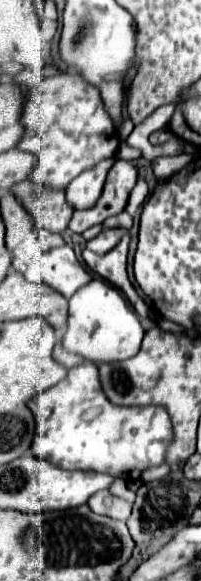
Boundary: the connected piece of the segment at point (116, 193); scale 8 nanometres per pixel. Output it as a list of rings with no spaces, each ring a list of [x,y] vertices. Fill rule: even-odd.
[[[117,159],[107,173],[107,181],[99,201],[95,203],[95,209],[75,211],[69,223],[69,229],[73,233],[83,233],[93,225],[103,223],[107,217],[119,215],[127,205],[127,199],[135,181],[137,181],[137,169],[133,167],[133,163]]]

